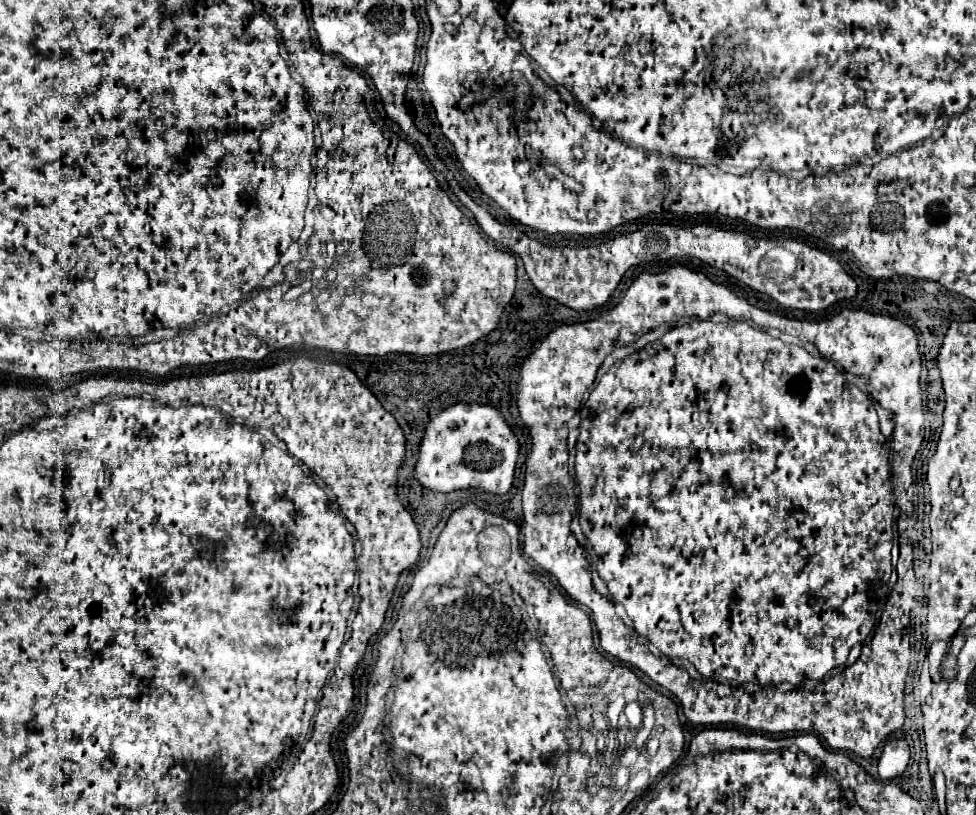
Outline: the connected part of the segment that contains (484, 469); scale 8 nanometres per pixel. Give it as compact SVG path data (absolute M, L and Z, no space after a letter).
M458 402L442 410L426 426L418 448L416 478L434 492L480 490L488 494L508 494L514 482L520 442L504 416L490 404Z

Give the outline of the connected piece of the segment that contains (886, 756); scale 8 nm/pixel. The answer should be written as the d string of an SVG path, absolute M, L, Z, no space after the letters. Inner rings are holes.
M904 738L886 740L882 754L880 754L880 760L878 760L880 780L888 782L888 780L902 776L902 772L908 766L908 760L910 760L910 746Z

